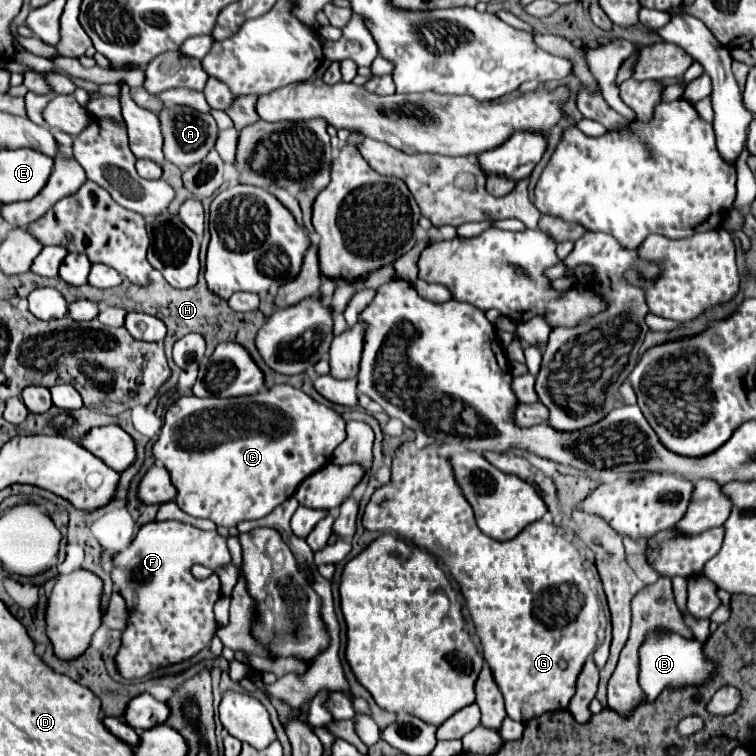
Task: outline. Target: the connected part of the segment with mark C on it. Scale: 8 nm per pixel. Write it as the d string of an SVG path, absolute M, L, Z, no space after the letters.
M282 384L282 386L274 386L274 388L268 388L264 392L258 392L254 396L240 396L240 398L198 398L198 396L184 396L180 400L176 400L170 410L166 412L166 418L164 418L164 426L162 426L162 432L158 436L158 440L154 442L154 456L156 456L156 464L162 464L166 466L166 470L170 472L172 476L172 484L176 486L178 490L178 496L176 496L176 504L190 516L194 518L208 518L212 520L216 526L226 526L226 528L232 528L236 526L238 522L242 520L254 520L254 518L262 518L266 514L270 514L278 504L282 504L284 500L288 500L298 484L310 476L314 470L326 466L330 460L332 460L332 452L336 450L336 446L346 438L346 432L344 432L344 418L332 410L330 406L324 406L320 402L316 402L314 398L310 398L308 394L304 394L302 390L298 388L292 388L288 384Z

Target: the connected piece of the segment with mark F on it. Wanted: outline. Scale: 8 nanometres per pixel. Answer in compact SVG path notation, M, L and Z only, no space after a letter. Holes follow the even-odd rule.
M154 520L138 530L132 544L114 558L112 570L112 580L120 586L130 610L130 622L116 654L124 678L142 678L158 666L192 658L210 644L216 630L212 606L220 598L216 570L230 564L230 560L226 538L216 530L198 530L176 520ZM194 564L208 566L212 576L196 580L190 574Z

